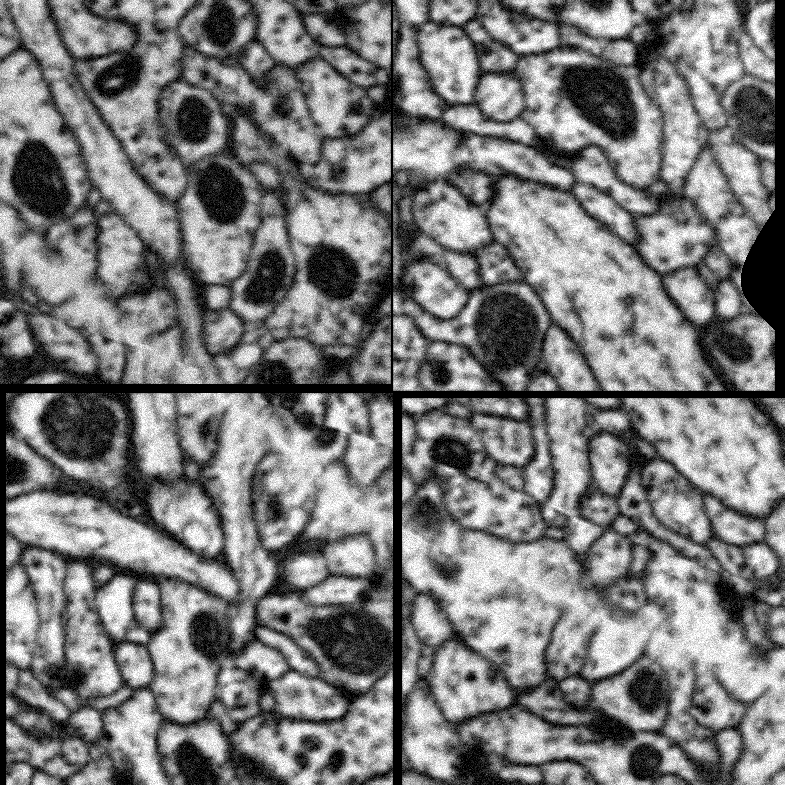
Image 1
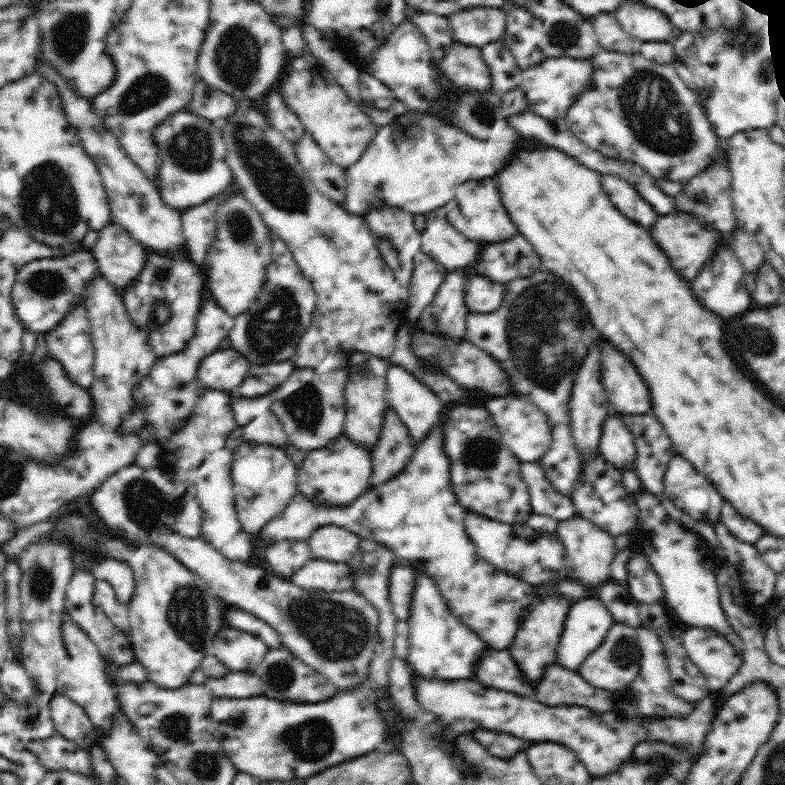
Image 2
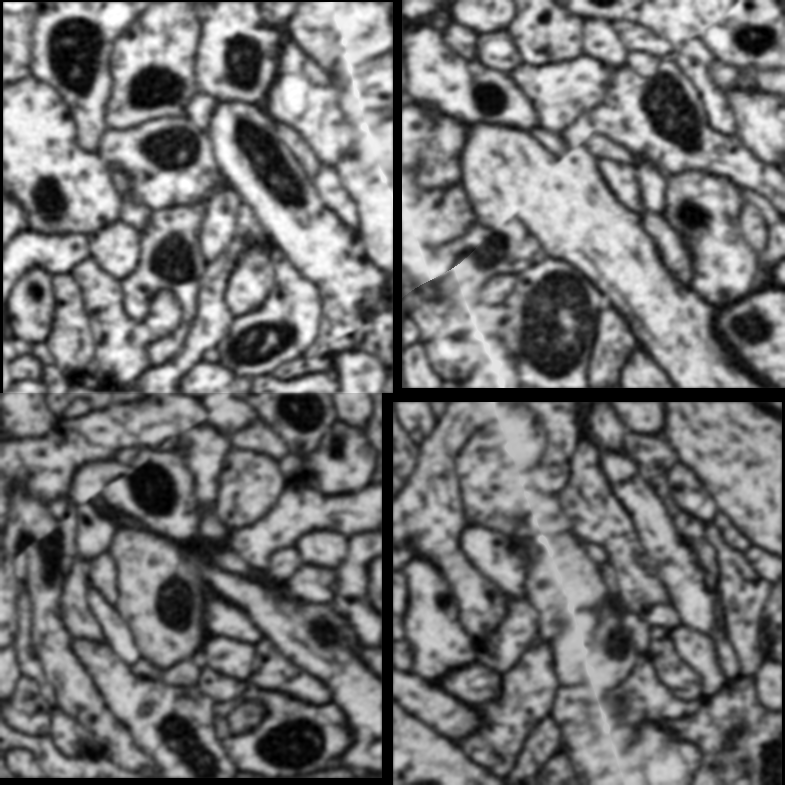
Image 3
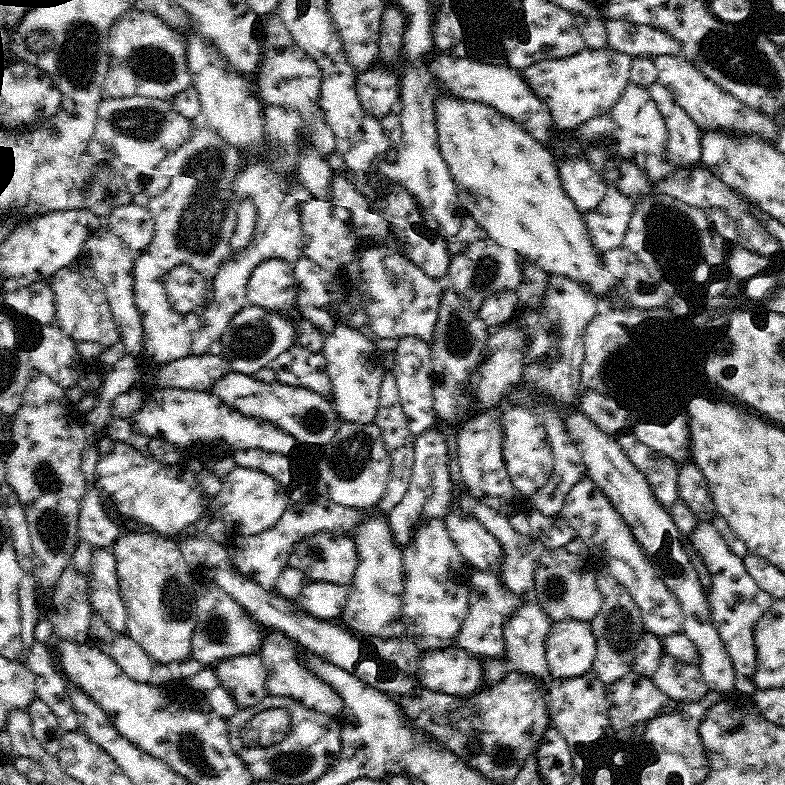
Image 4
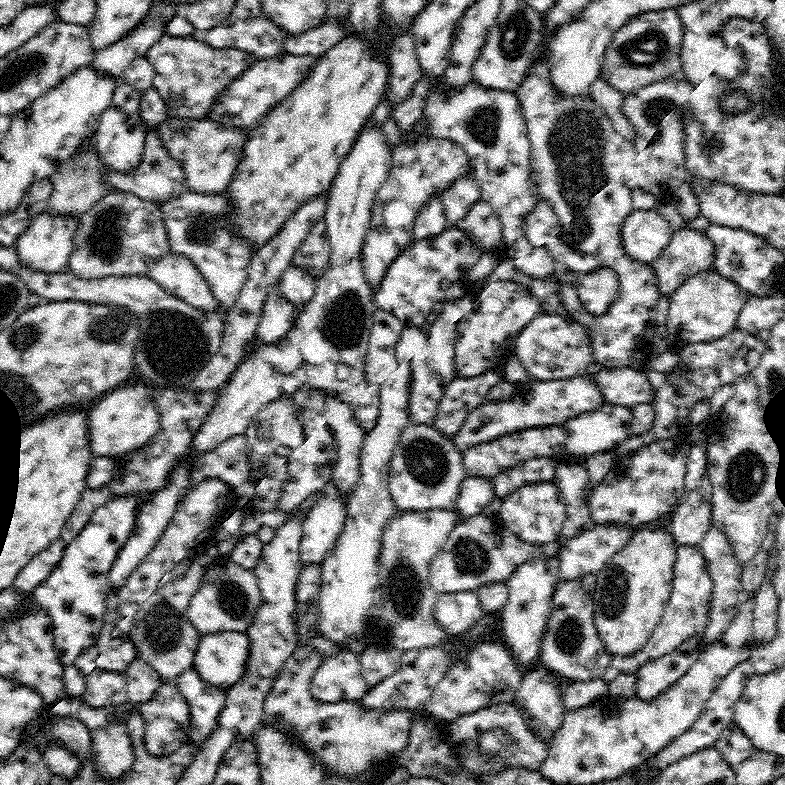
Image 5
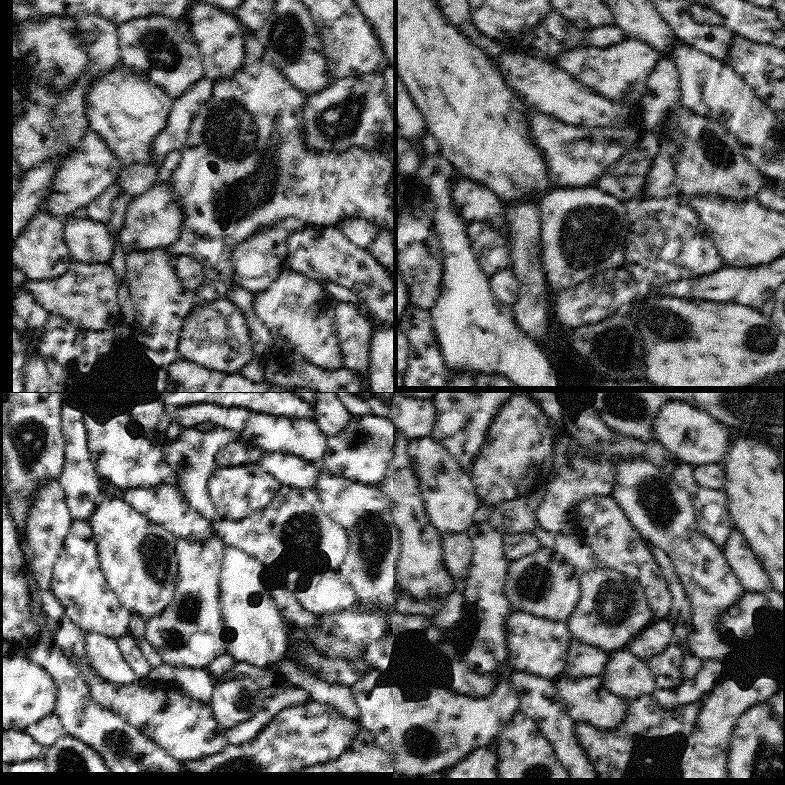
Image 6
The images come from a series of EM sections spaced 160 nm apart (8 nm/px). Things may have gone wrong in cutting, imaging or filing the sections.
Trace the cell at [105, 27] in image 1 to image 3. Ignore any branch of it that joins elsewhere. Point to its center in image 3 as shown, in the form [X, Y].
[73, 36]

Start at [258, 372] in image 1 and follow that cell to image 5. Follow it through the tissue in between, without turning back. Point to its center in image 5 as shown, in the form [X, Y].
[543, 404]

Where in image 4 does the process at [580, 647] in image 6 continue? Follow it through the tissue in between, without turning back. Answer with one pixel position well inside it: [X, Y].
[577, 707]

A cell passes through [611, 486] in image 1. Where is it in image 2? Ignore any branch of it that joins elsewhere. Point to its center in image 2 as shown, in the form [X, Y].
[616, 444]

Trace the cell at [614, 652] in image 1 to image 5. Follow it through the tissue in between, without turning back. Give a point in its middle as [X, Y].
[220, 659]

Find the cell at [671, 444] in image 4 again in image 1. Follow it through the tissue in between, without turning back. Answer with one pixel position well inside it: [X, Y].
[571, 369]

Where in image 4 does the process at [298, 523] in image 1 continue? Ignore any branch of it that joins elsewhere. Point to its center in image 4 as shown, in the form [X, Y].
[252, 503]

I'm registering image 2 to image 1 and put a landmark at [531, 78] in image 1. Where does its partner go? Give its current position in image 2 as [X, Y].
[569, 78]

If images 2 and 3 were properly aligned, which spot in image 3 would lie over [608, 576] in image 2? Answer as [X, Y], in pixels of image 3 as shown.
[605, 582]

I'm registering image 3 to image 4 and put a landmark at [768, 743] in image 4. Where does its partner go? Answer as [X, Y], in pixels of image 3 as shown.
[765, 736]

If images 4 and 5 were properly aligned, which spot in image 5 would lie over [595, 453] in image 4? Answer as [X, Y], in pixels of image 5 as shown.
[208, 441]

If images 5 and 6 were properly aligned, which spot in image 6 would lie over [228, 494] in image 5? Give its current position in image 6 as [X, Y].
[564, 496]

